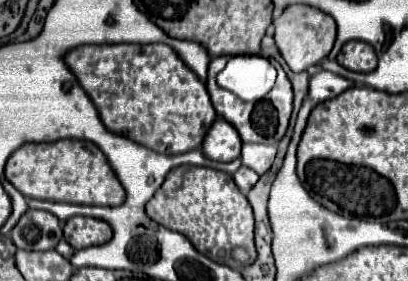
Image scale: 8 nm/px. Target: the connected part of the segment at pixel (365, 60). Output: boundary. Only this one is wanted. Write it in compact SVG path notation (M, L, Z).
M359 40L347 42L341 48L337 60L343 68L355 70L355 72L373 72L377 68L377 54L373 46L369 46L367 42L359 42Z

